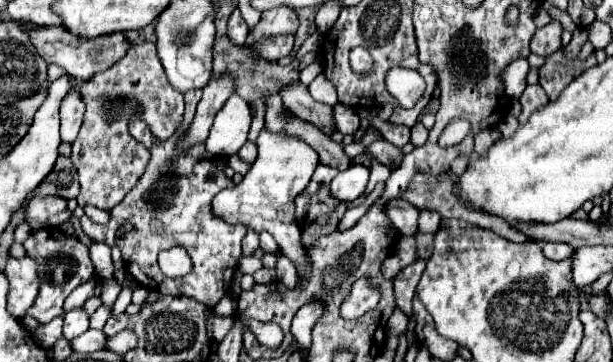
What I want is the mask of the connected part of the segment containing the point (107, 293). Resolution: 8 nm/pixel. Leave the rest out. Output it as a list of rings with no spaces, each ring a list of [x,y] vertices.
[[[111,277],[111,279],[105,279],[105,283],[103,283],[103,303],[105,305],[111,305],[115,299],[113,297],[117,297],[119,295],[119,291],[121,291],[121,285]]]

